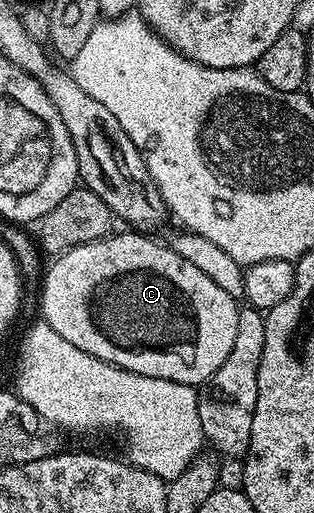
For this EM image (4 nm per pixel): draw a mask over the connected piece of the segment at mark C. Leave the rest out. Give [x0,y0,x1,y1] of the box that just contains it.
[40,231,240,387]

